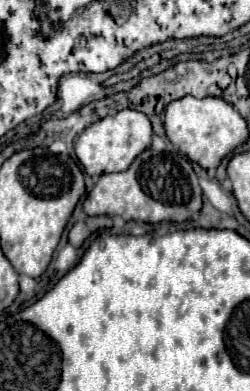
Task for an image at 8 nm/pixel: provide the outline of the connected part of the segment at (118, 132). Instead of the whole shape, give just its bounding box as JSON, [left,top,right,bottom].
[74,109,154,177]

